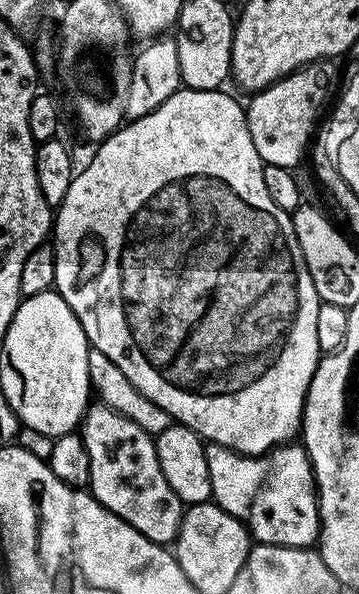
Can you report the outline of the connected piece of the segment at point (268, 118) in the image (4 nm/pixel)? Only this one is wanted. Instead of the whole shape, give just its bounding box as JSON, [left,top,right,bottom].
[245,60,329,169]

